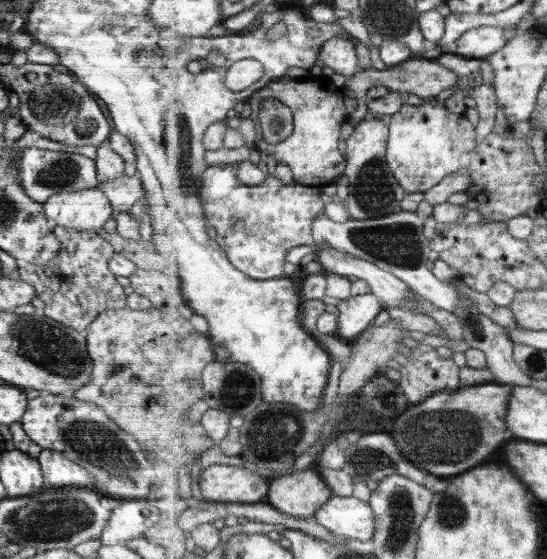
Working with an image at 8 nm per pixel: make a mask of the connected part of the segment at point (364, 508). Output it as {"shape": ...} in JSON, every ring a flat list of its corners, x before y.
{"shape":[[335,495,317,513,318,521,340,533,358,540,375,540,378,532,377,513,370,501,360,497]]}

